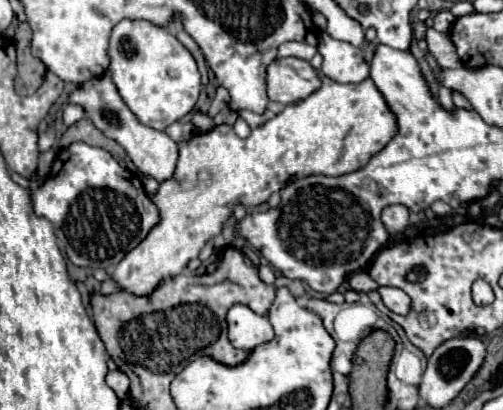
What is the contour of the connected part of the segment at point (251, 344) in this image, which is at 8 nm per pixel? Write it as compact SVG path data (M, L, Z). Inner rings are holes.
M234 305L228 311L228 337L236 349L252 351L274 337L268 317L254 313L250 307Z

